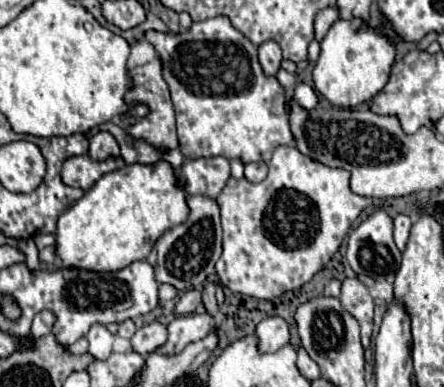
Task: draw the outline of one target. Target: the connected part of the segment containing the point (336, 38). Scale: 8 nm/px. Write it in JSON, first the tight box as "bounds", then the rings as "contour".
{"bounds":[314,19,394,109],"contour":[[[338,19],[322,41],[320,59],[314,65],[314,85],[334,107],[356,109],[368,103],[378,91],[382,91],[384,83],[388,81],[392,63],[394,47],[384,35],[364,27],[360,19]]]}

